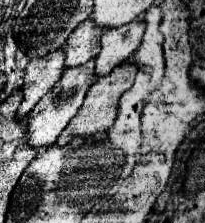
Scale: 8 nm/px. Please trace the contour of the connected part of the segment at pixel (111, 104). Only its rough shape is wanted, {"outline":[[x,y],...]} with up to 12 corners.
{"outline":[[131,60],[89,88],[77,116],[57,138],[105,132],[117,116],[117,100],[133,86]]}

